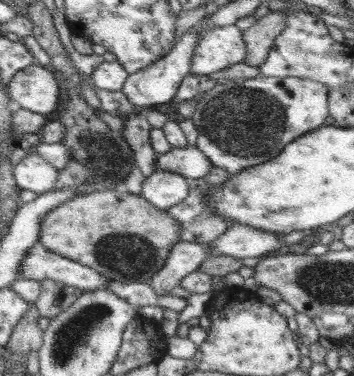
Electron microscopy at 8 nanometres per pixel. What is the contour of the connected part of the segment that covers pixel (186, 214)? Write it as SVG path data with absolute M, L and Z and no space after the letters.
M211 164L211 172L204 176L203 178L191 178L187 183L189 183L189 194L187 198L176 204L174 207L168 208L166 210L167 214L179 224L179 240L183 242L195 242L195 244L201 244L201 246L207 246L217 238L221 237L221 234L227 232L227 227L233 222L225 220L223 216L217 216L209 206L207 206L207 191L211 187L221 187L227 179L229 179L229 173L225 172L219 166Z

